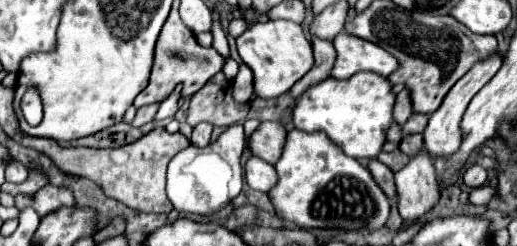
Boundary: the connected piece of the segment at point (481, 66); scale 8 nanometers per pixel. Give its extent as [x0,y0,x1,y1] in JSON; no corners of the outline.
[423,54,501,160]

